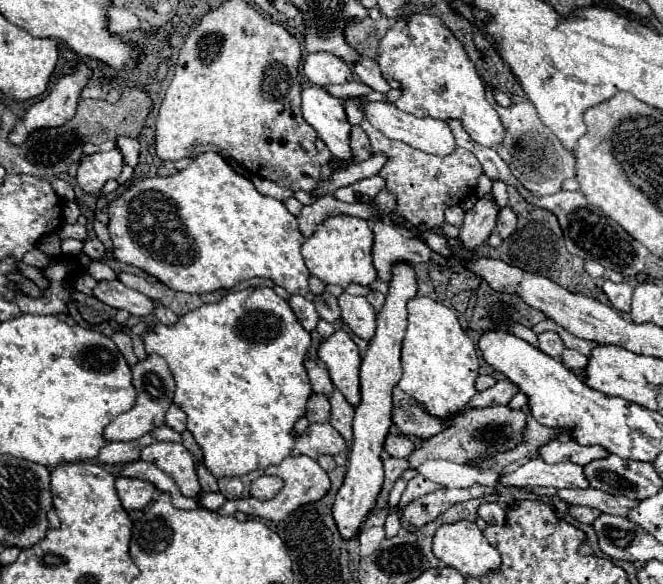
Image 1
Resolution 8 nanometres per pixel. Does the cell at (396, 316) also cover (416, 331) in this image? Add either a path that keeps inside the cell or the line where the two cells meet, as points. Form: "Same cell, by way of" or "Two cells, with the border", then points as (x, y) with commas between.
Two cells, with the border (397, 387), (402, 378), (401, 352), (408, 326), (407, 304), (409, 300), (416, 298), (417, 295)

